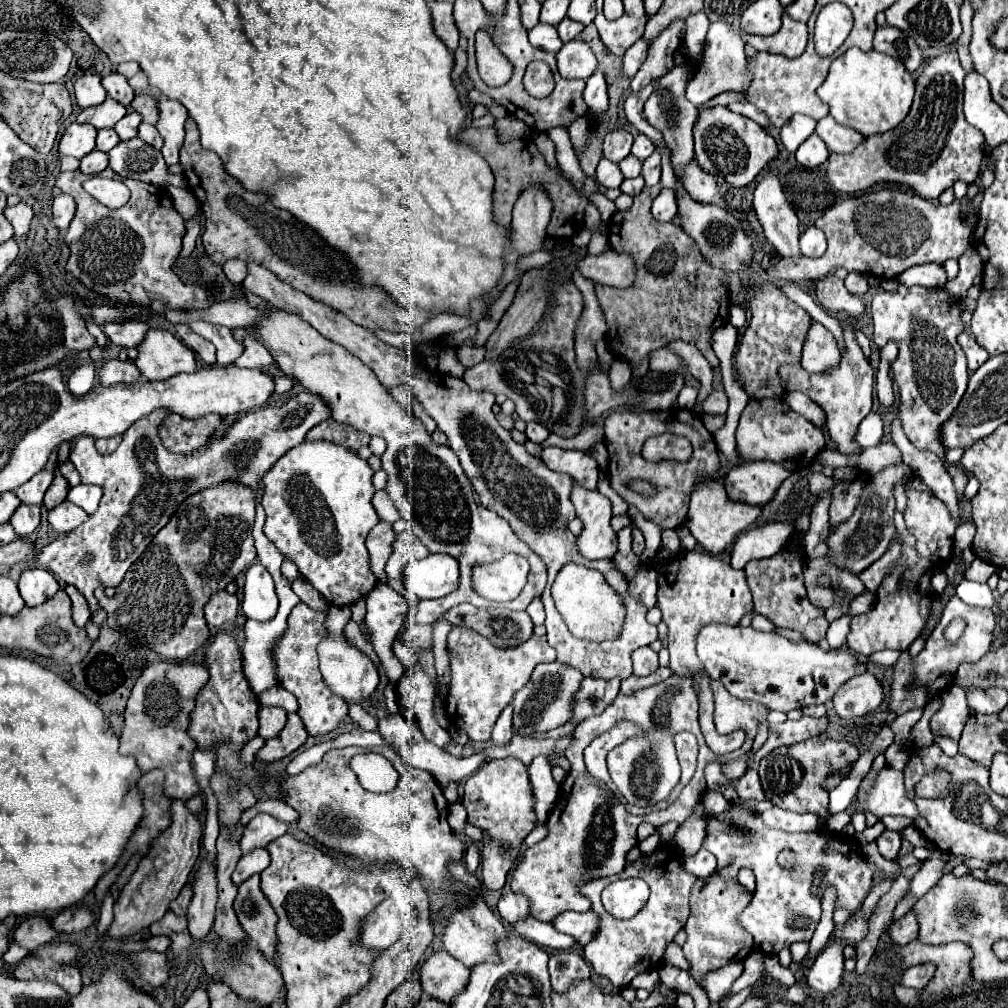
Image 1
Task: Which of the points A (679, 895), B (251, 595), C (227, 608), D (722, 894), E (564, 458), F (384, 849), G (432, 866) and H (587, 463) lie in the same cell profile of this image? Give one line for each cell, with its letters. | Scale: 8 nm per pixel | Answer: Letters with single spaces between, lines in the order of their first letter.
A
B
C
D
E H
F G

